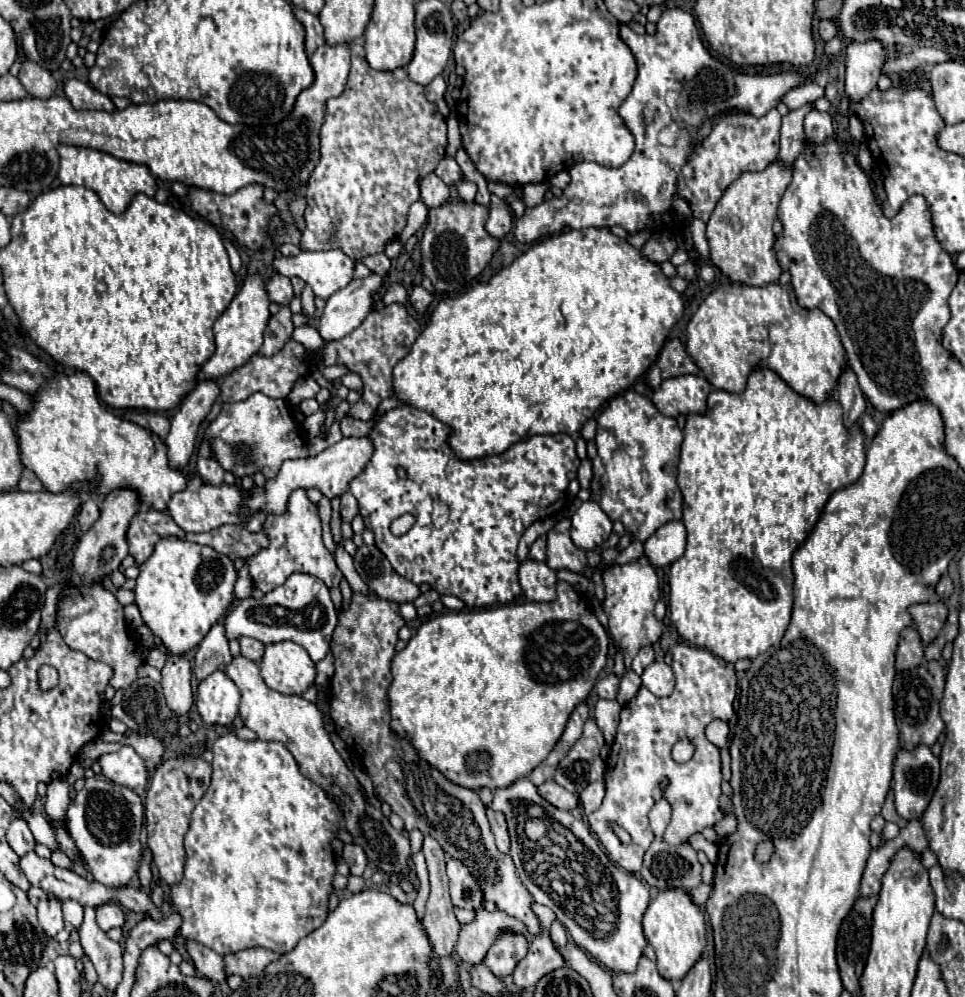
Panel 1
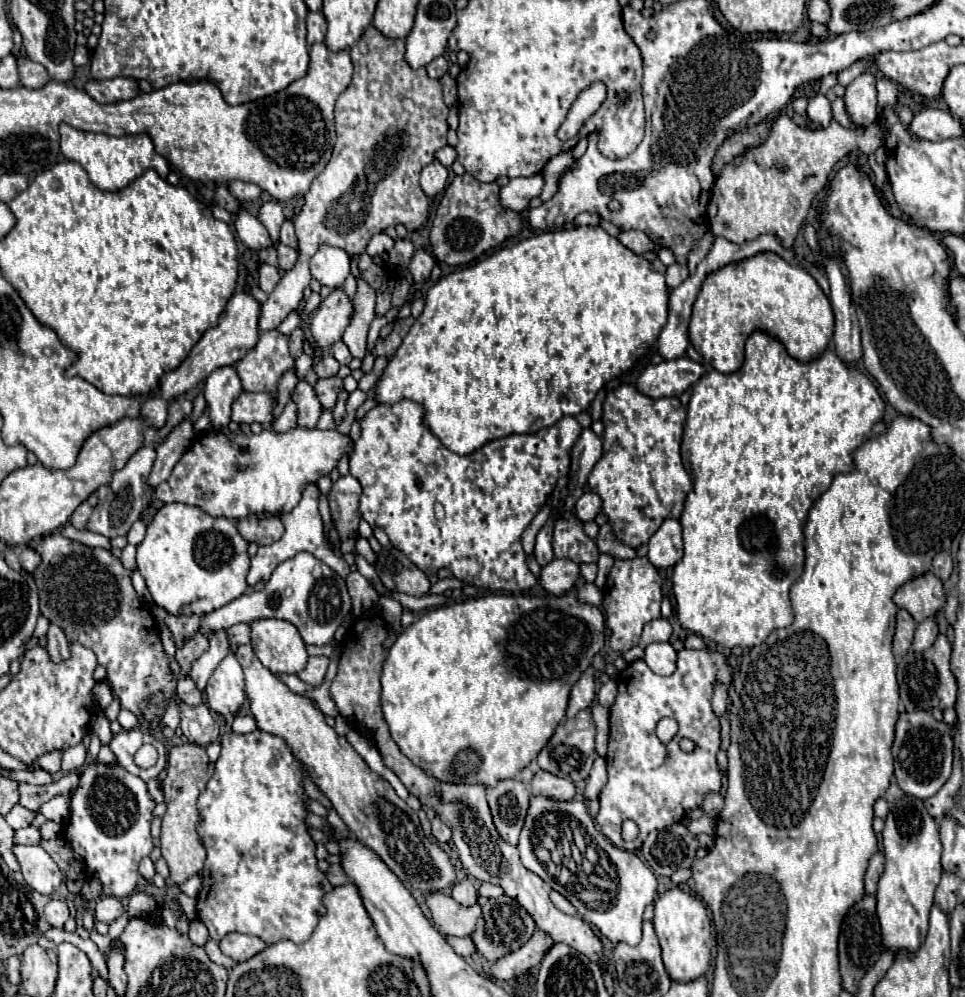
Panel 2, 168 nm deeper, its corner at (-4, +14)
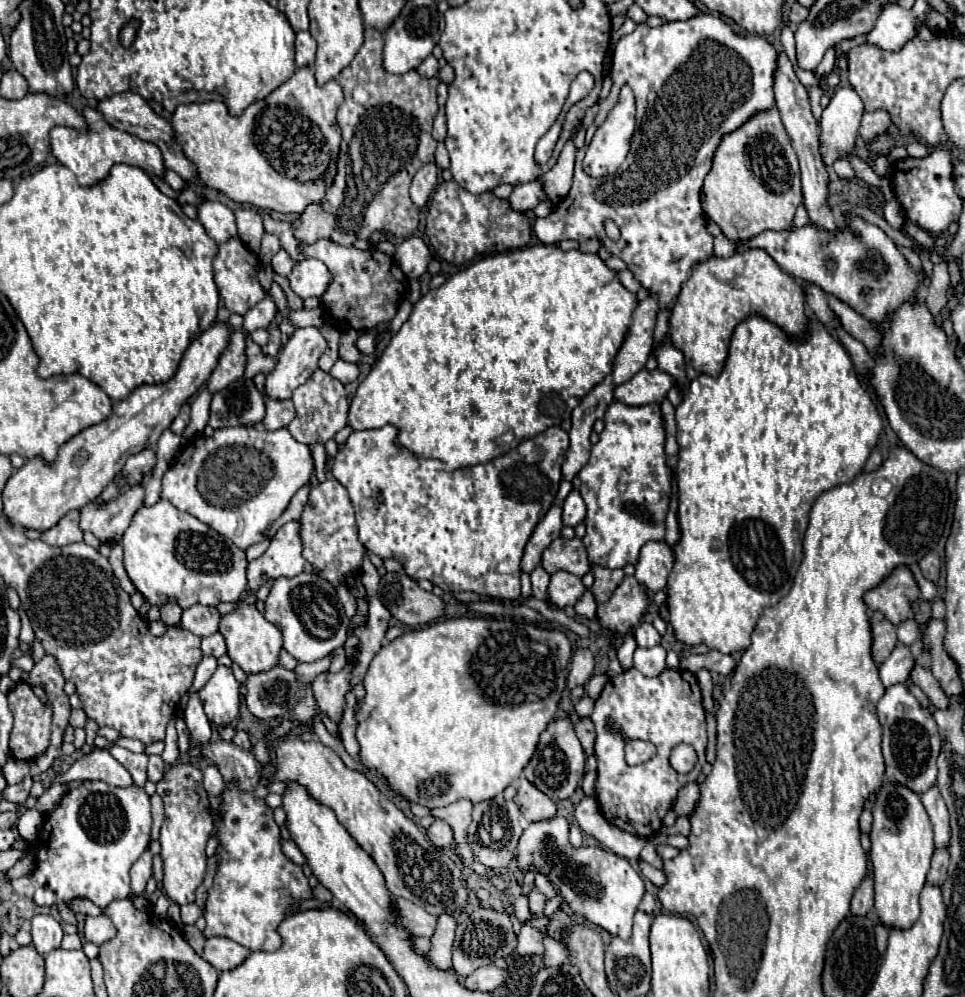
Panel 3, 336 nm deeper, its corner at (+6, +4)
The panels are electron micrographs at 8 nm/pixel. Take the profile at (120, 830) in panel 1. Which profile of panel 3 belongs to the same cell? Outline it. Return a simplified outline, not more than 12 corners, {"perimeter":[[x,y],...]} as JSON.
{"perimeter":[[85,781],[45,817],[37,905],[131,895],[143,787]]}

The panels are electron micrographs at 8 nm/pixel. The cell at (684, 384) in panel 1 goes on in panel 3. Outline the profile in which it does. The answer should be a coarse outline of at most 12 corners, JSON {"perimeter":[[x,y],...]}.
{"perimeter":[[641,369],[615,387],[625,405],[661,403],[673,377]]}

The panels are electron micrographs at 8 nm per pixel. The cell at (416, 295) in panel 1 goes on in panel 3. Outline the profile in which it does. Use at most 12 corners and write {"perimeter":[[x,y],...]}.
{"perimeter":[[413,235],[397,245],[395,257],[407,279],[419,279],[431,251]]}

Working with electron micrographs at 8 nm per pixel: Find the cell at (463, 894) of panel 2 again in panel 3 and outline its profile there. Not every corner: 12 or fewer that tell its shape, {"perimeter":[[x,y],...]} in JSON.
{"perimeter":[[439,915],[427,963],[451,969],[455,917]]}

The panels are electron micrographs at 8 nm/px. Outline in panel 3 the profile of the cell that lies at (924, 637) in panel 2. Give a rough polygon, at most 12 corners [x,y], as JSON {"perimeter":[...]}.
{"perimeter":[[899,643],[879,665],[879,679],[885,687],[905,683],[913,653]]}

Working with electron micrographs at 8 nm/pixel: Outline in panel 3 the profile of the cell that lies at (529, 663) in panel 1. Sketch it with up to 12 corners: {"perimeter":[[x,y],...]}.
{"perimeter":[[445,619],[383,645],[359,759],[481,803],[565,689],[559,629]]}

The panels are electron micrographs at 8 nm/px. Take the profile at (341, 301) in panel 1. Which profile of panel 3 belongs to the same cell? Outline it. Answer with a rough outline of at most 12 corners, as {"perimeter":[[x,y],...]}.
{"perimeter":[[315,327],[297,329],[265,375],[279,401],[309,379],[325,351]]}

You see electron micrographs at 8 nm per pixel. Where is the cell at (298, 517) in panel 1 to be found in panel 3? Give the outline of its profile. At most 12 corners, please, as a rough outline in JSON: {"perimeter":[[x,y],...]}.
{"perimeter":[[299,523],[275,533],[247,567],[249,589],[317,571],[303,559]]}

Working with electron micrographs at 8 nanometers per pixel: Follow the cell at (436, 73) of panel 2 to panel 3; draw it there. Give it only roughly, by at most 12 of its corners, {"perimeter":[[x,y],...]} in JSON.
{"perimeter":[[433,55],[417,67],[421,77],[435,77],[439,63]]}

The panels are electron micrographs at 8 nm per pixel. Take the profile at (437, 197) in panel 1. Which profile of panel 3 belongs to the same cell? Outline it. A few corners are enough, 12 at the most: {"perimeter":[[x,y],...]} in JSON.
{"perimeter":[[435,163],[413,177],[411,201],[423,207],[437,185]]}

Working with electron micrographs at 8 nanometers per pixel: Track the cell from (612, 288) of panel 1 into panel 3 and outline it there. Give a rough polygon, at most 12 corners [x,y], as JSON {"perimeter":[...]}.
{"perimeter":[[531,245],[423,295],[353,431],[449,469],[561,425],[637,299]]}

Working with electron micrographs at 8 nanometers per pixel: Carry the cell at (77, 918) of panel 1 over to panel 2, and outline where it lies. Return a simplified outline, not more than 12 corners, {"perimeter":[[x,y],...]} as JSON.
{"perimeter":[[15,845],[31,889],[59,891],[63,871],[41,845]]}

